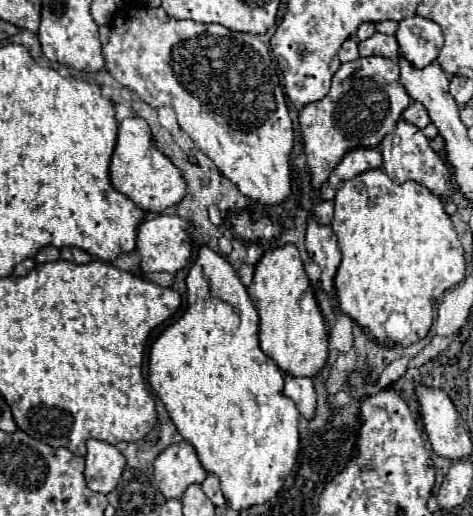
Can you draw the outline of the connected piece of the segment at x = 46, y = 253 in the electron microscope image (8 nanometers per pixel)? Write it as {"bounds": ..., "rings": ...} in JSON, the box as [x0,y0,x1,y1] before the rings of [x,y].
{"bounds":[35,247,59,263],"rings":[[[43,247],[37,255],[35,255],[35,261],[37,263],[47,263],[47,261],[57,261],[59,259],[59,249],[57,247]]]}

